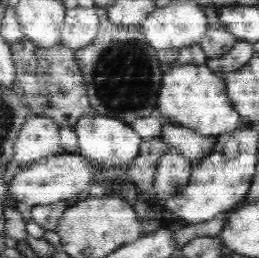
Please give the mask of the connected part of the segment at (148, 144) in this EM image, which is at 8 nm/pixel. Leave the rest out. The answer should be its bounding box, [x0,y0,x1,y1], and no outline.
[128,135,171,199]

